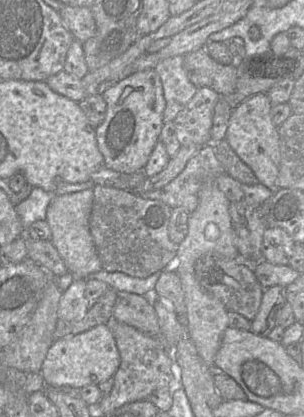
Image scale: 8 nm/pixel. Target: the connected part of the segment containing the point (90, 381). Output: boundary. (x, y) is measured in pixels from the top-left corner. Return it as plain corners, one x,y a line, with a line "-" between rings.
100,324
83,333
55,340
43,361
40,374
47,387
80,390
113,377
120,366
120,354
107,324

